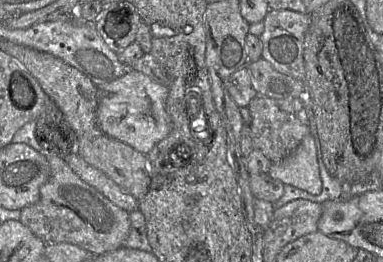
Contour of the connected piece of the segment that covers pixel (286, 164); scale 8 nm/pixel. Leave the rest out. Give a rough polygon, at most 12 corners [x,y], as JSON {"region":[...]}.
{"region":[[312,134],[271,163],[267,174],[318,195],[322,180]]}

